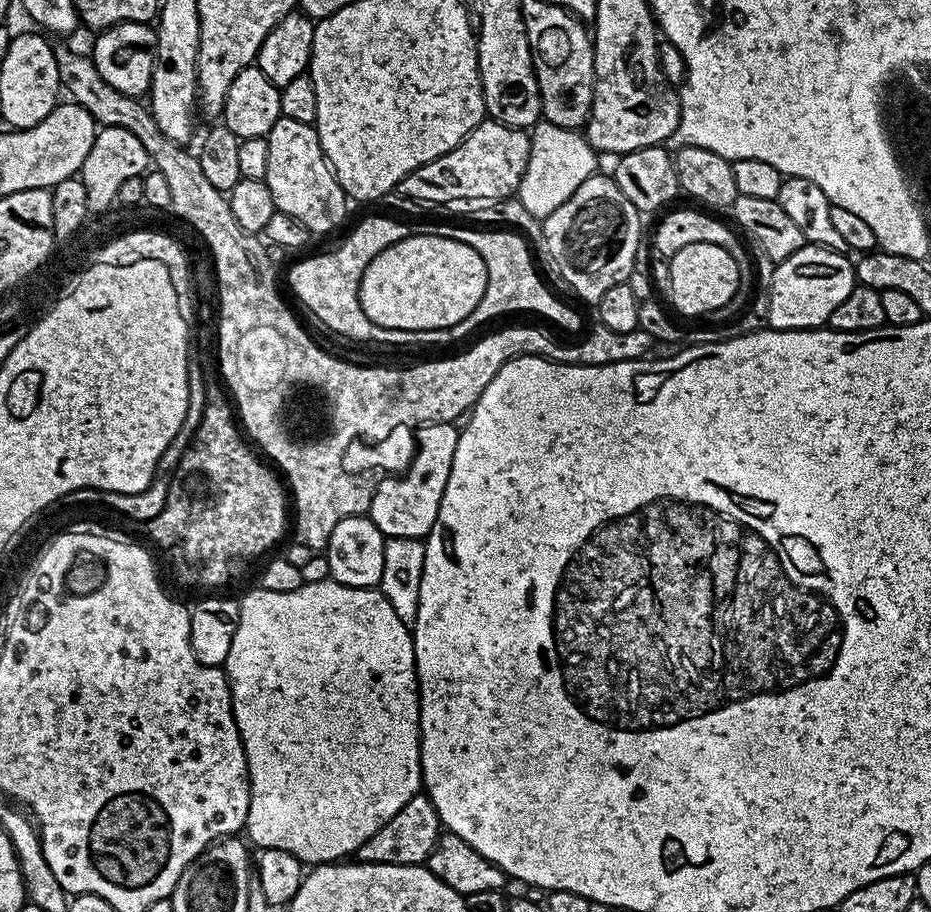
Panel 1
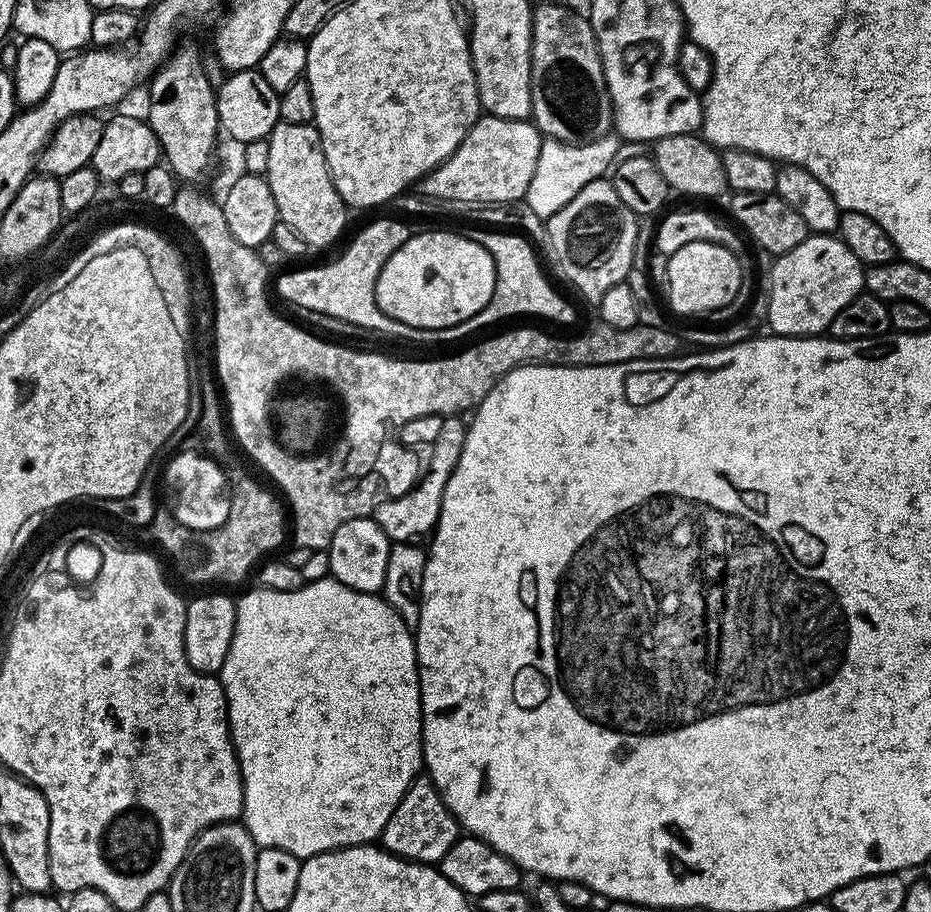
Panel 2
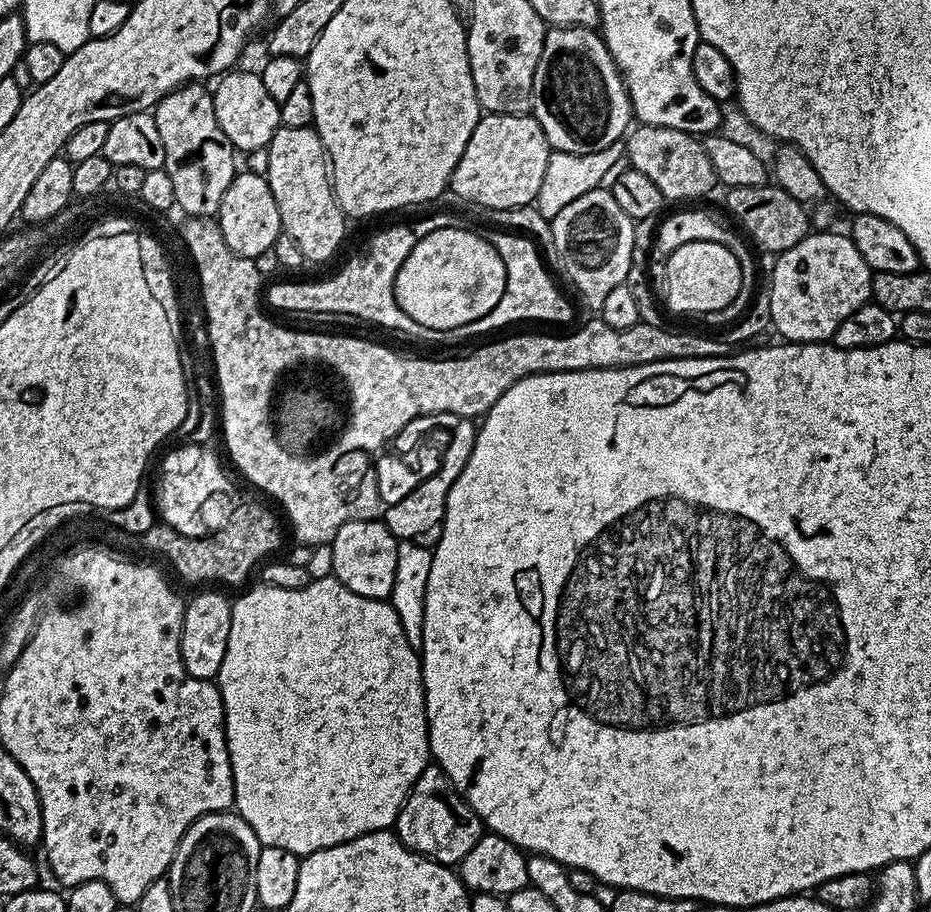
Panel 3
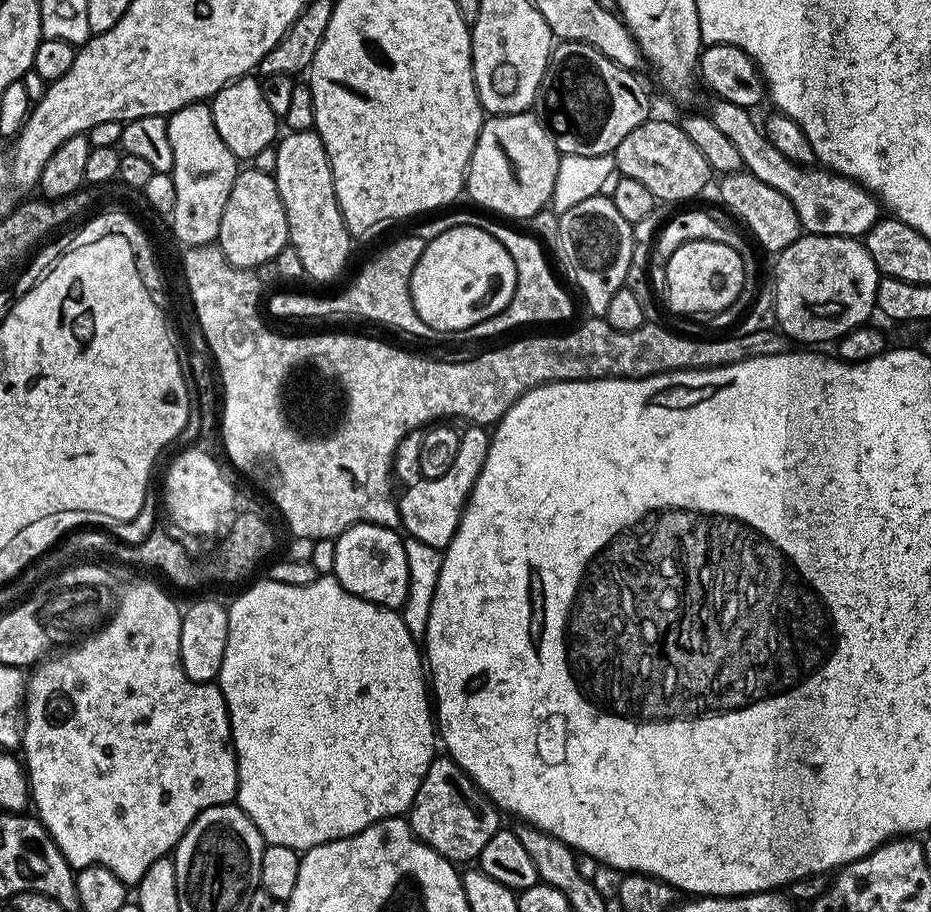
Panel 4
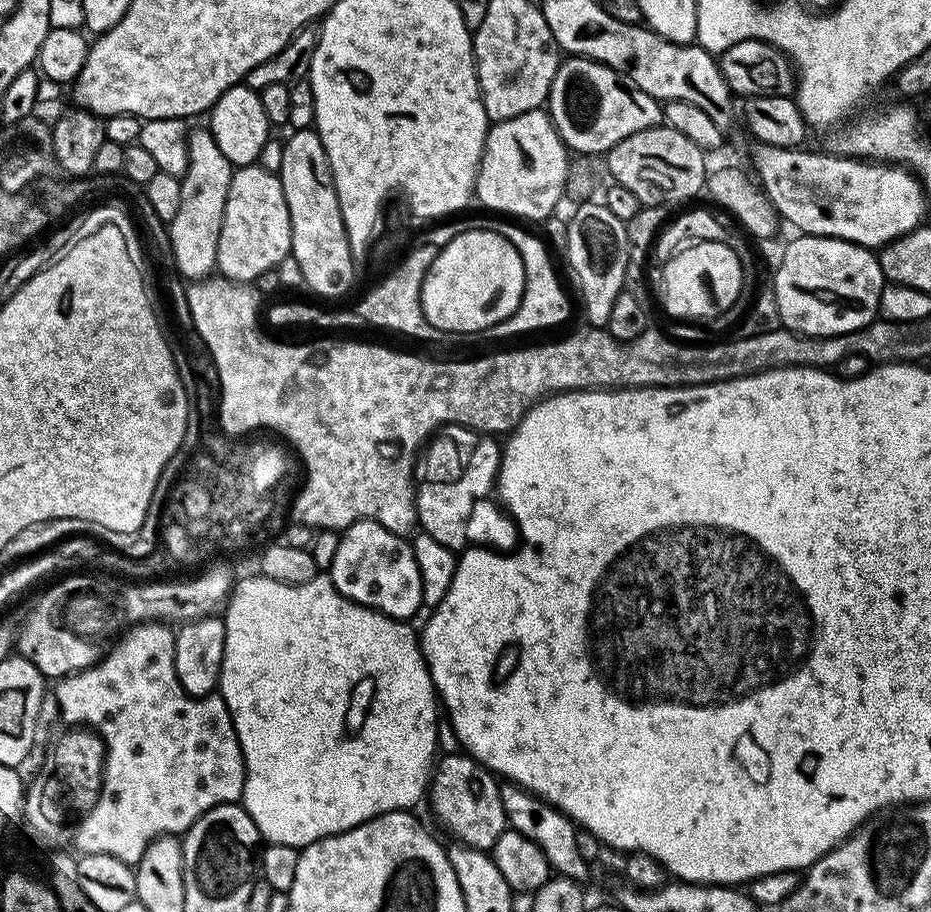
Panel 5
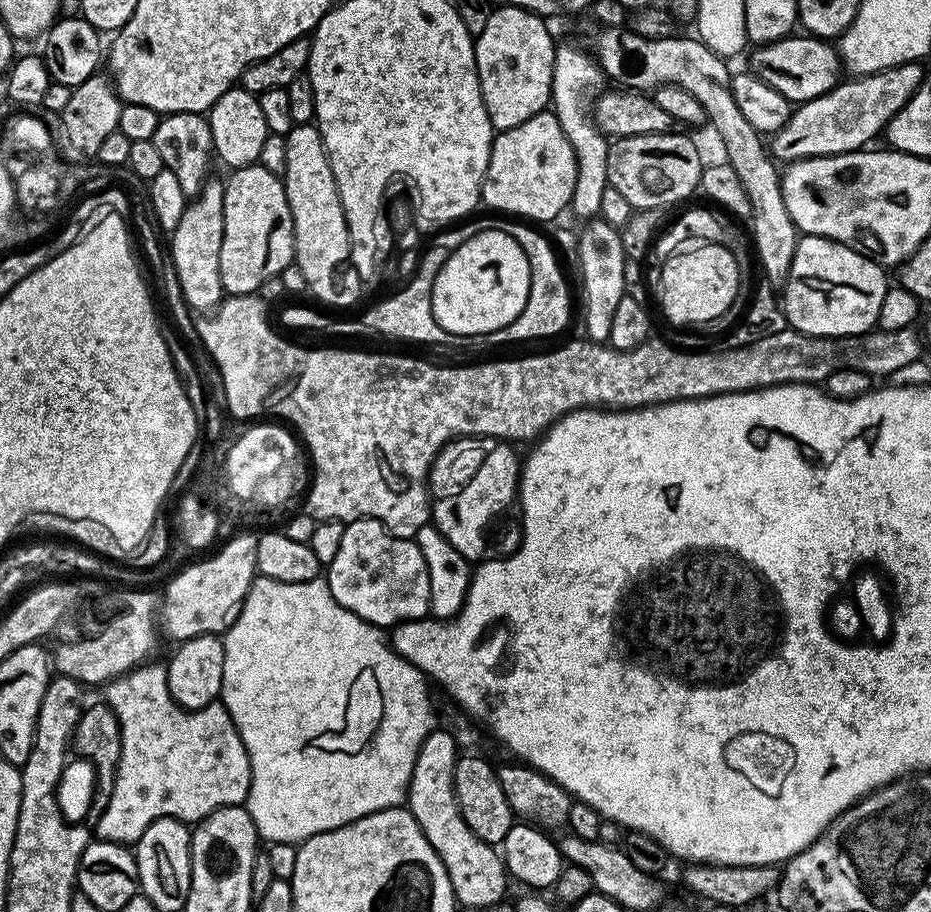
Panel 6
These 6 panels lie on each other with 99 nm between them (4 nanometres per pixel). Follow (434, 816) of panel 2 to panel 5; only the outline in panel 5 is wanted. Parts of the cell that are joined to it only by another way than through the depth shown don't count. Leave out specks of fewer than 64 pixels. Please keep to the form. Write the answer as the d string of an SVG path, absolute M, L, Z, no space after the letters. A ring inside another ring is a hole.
M459 754L460 756L439 757L434 771L430 776L430 800L432 796L432 812L436 815L436 820L461 844L468 844L471 848L490 850L494 842L506 830L508 819L502 810L502 798L500 797L500 784L497 777L488 769L477 764L471 756Z

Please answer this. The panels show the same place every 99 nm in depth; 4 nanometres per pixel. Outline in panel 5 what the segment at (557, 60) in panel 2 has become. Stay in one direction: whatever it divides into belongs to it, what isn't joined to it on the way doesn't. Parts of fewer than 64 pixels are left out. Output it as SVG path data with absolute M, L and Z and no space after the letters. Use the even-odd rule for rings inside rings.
M565 55L554 74L554 82L550 82L550 94L546 101L546 111L552 117L552 124L565 148L576 152L600 152L607 154L610 149L624 138L647 128L659 127L664 121L661 103L650 98L646 90L638 90L634 82L615 72L610 66L600 64L585 56Z

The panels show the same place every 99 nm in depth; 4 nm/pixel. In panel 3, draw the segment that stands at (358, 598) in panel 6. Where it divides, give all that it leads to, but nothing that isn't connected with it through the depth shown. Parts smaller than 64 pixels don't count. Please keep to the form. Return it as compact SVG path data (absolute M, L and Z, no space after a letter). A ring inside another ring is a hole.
M379 519L346 522L330 542L334 554L332 576L342 581L354 594L371 600L388 600L394 590L394 569L398 566L396 535Z

